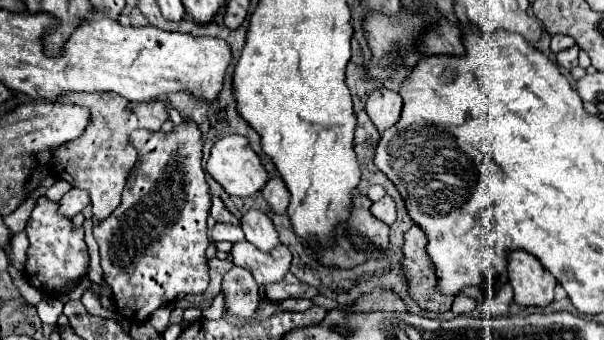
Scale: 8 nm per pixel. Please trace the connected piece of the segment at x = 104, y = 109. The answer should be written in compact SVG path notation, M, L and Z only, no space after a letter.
M66 93L64 97L58 97L62 103L76 103L84 105L92 111L92 123L88 125L86 133L74 141L64 143L62 147L54 149L54 167L64 167L70 177L58 177L66 179L72 187L80 187L90 191L92 197L92 211L96 219L106 219L118 205L122 197L122 189L126 185L126 179L130 175L130 169L136 163L136 149L128 145L128 137L134 129L150 129L158 131L162 123L168 119L166 105L164 103L150 103L148 113L132 115L130 101L120 99L116 93Z

